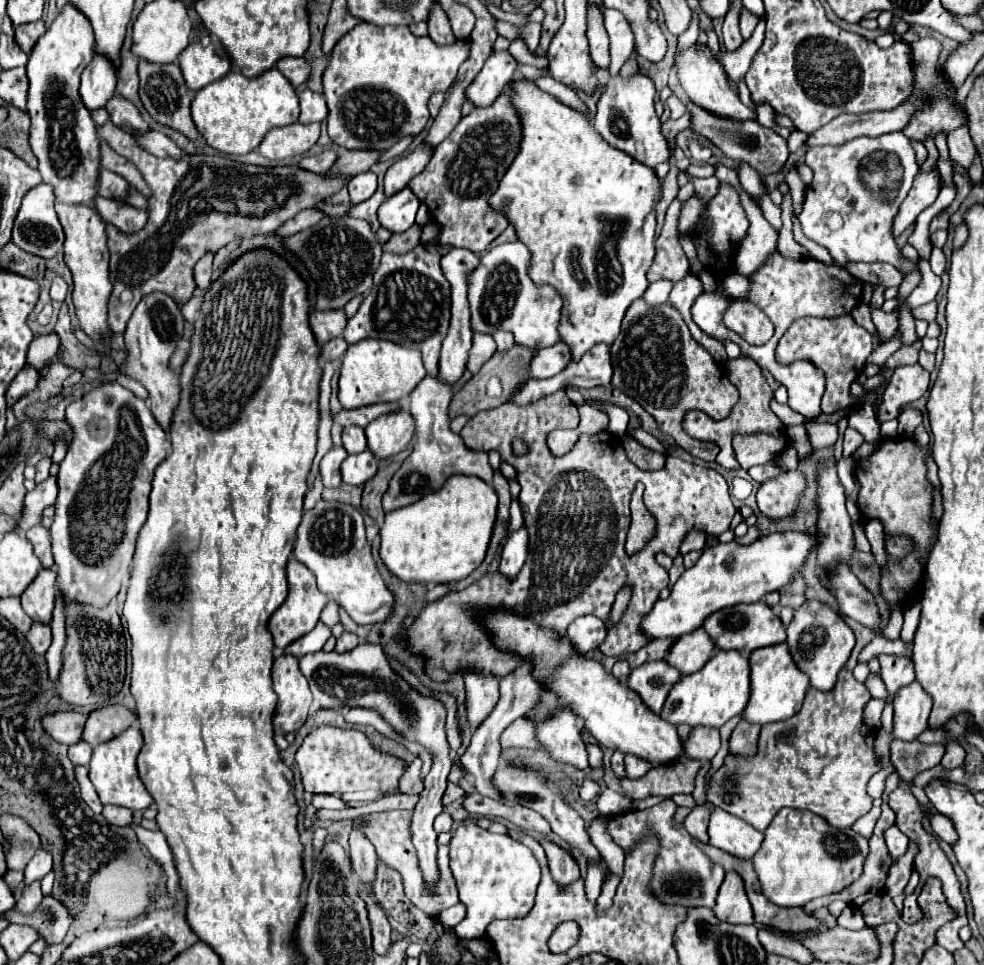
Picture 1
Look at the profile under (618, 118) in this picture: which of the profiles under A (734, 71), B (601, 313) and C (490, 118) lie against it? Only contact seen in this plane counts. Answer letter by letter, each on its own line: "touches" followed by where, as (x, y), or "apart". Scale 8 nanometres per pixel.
A: apart
B: touches (619, 149)
C: apart

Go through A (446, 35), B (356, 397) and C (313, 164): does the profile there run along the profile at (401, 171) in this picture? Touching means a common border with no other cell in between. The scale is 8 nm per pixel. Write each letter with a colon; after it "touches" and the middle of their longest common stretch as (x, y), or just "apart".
A: apart
B: apart
C: apart

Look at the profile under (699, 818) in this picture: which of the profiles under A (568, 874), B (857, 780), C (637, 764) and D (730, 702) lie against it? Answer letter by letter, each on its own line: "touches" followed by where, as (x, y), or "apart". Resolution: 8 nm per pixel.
A: apart
B: touches (710, 802)
C: apart
D: apart

